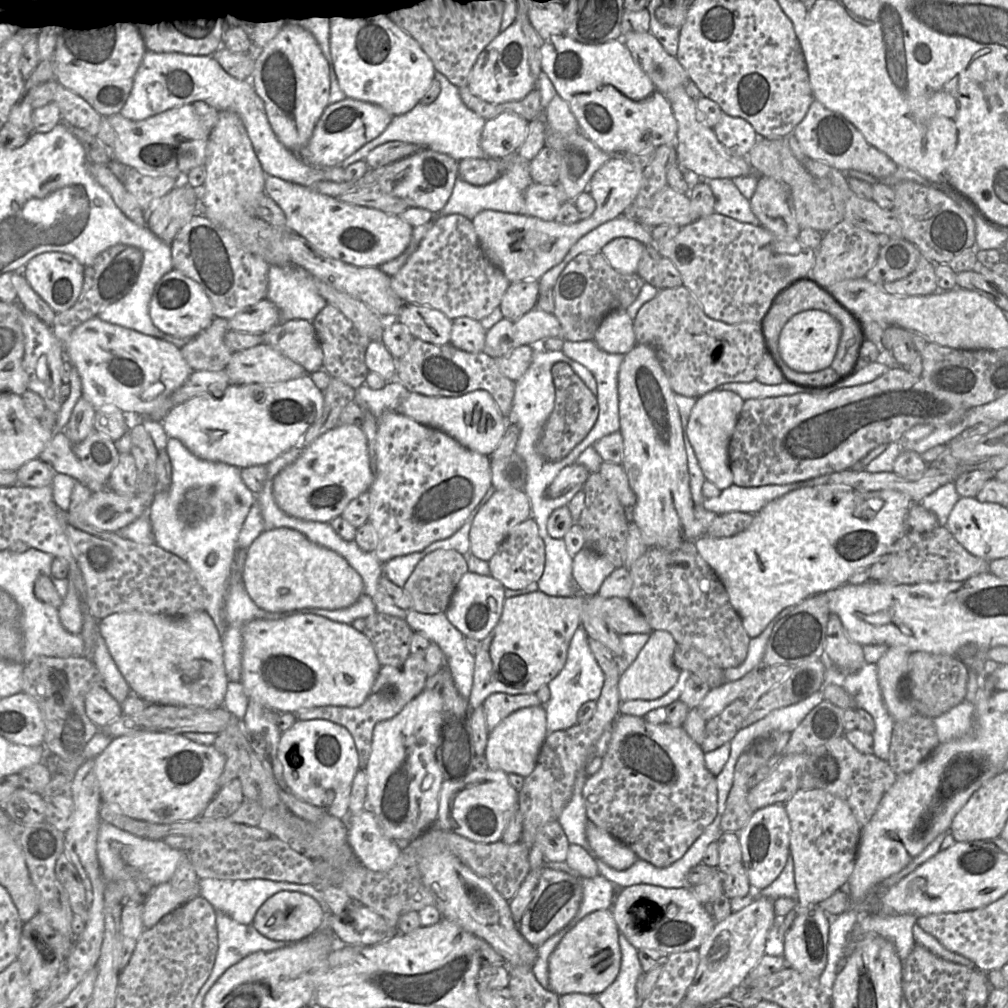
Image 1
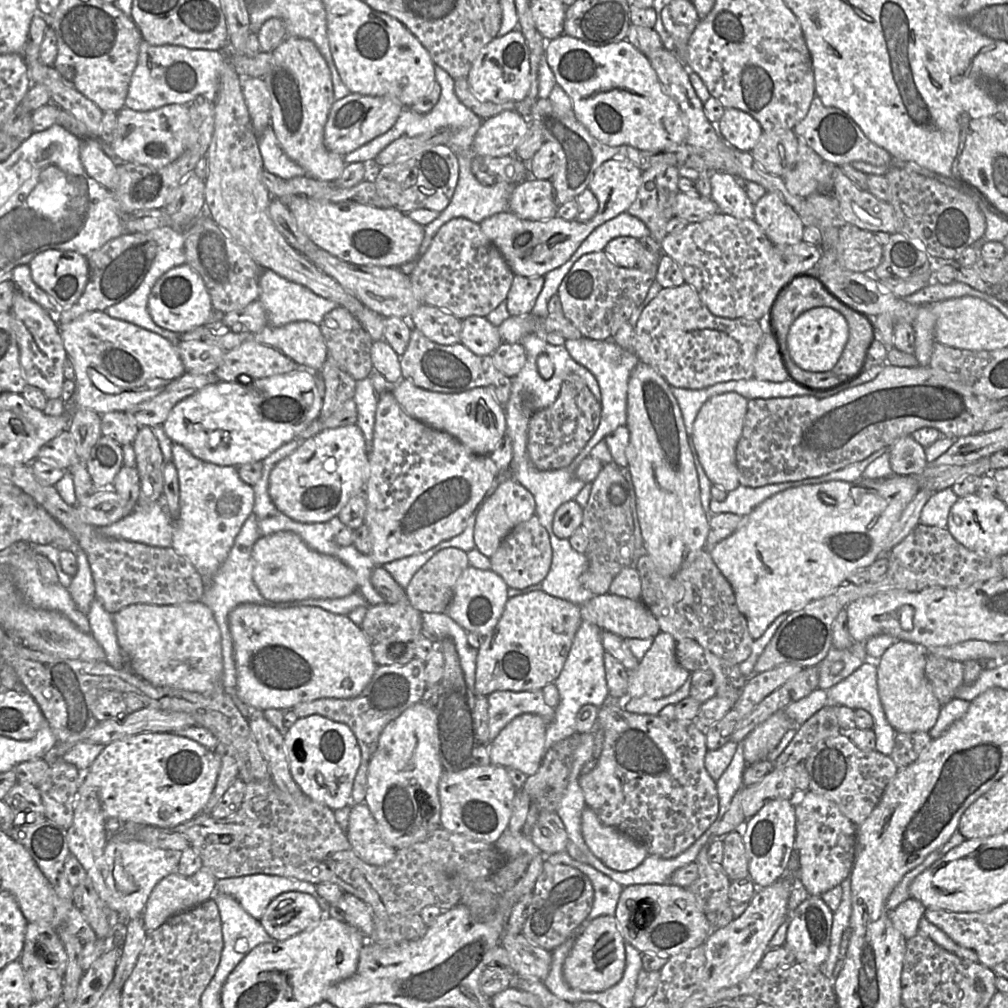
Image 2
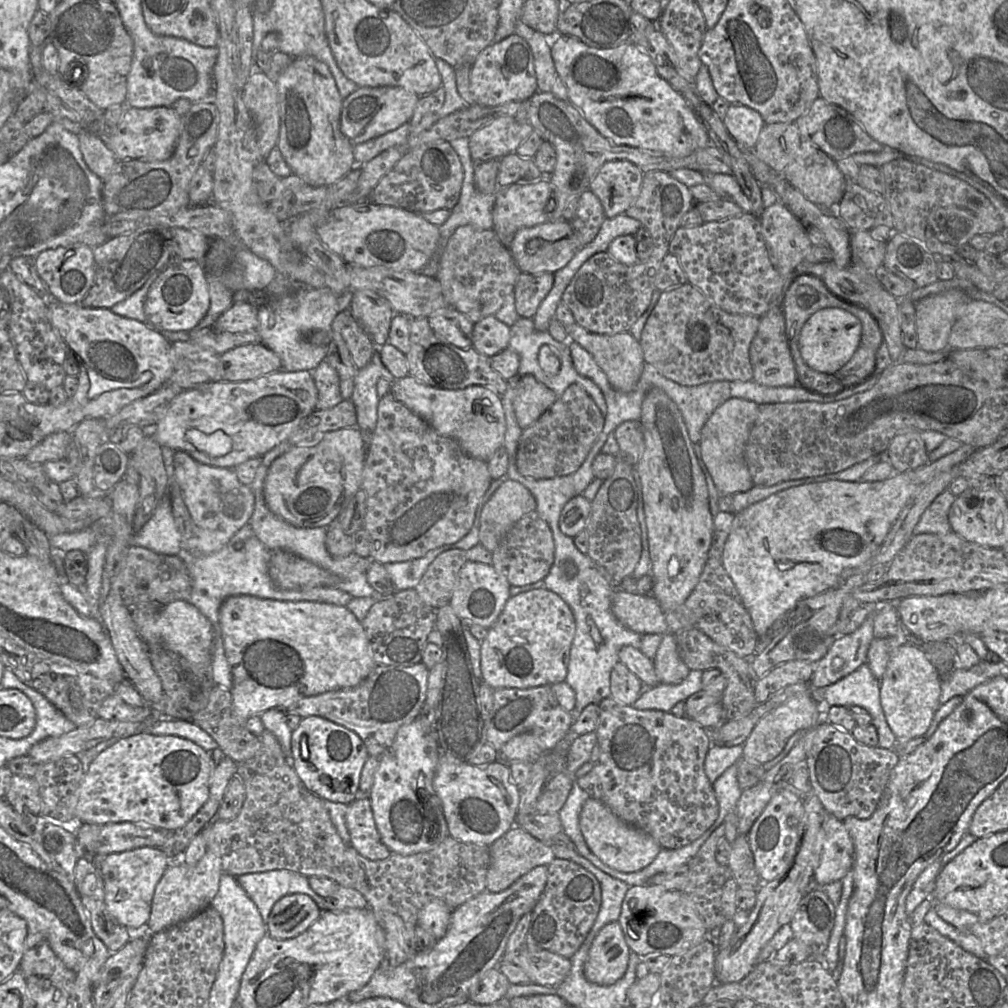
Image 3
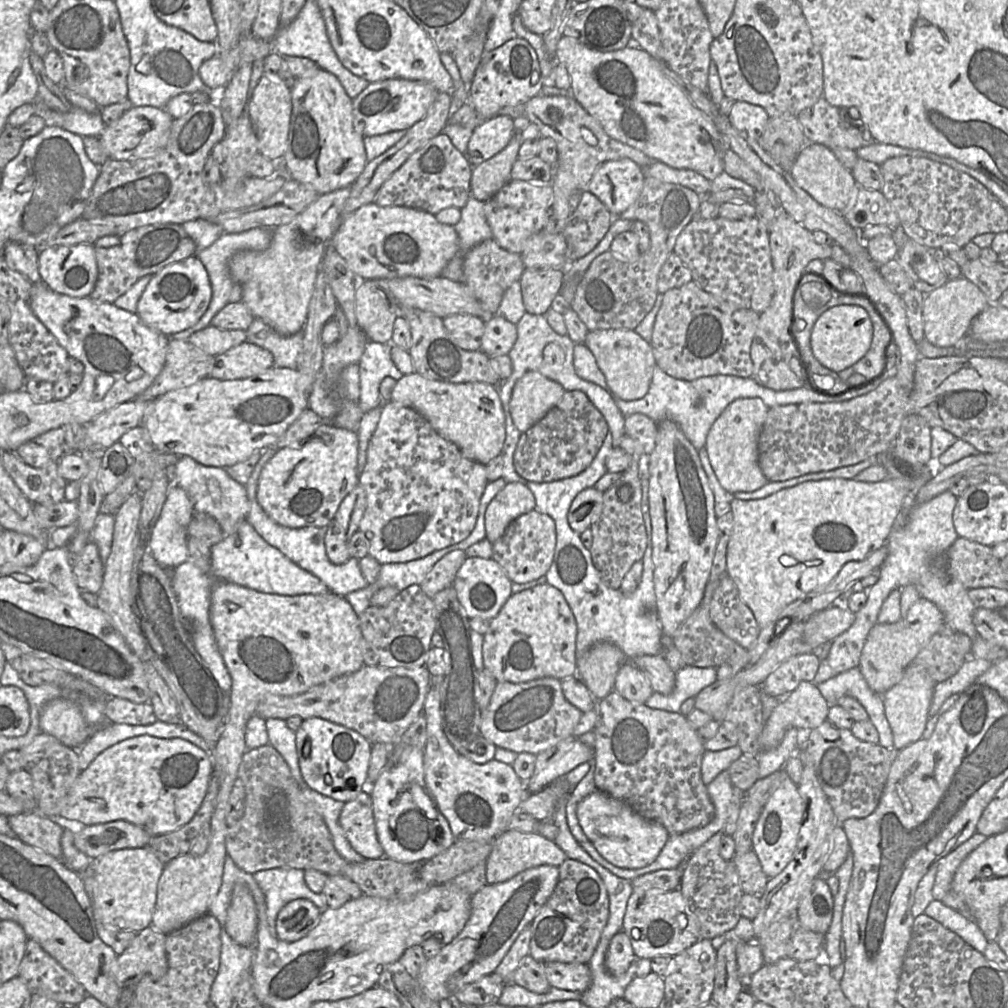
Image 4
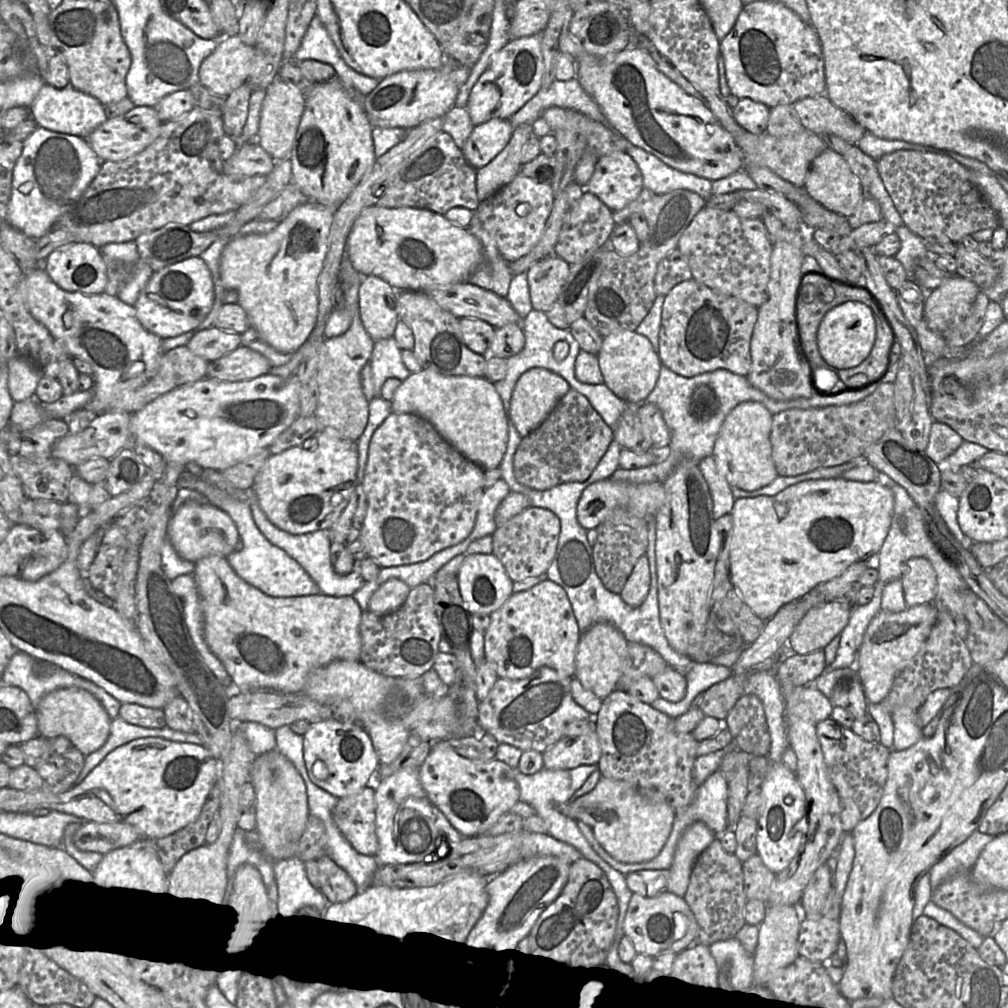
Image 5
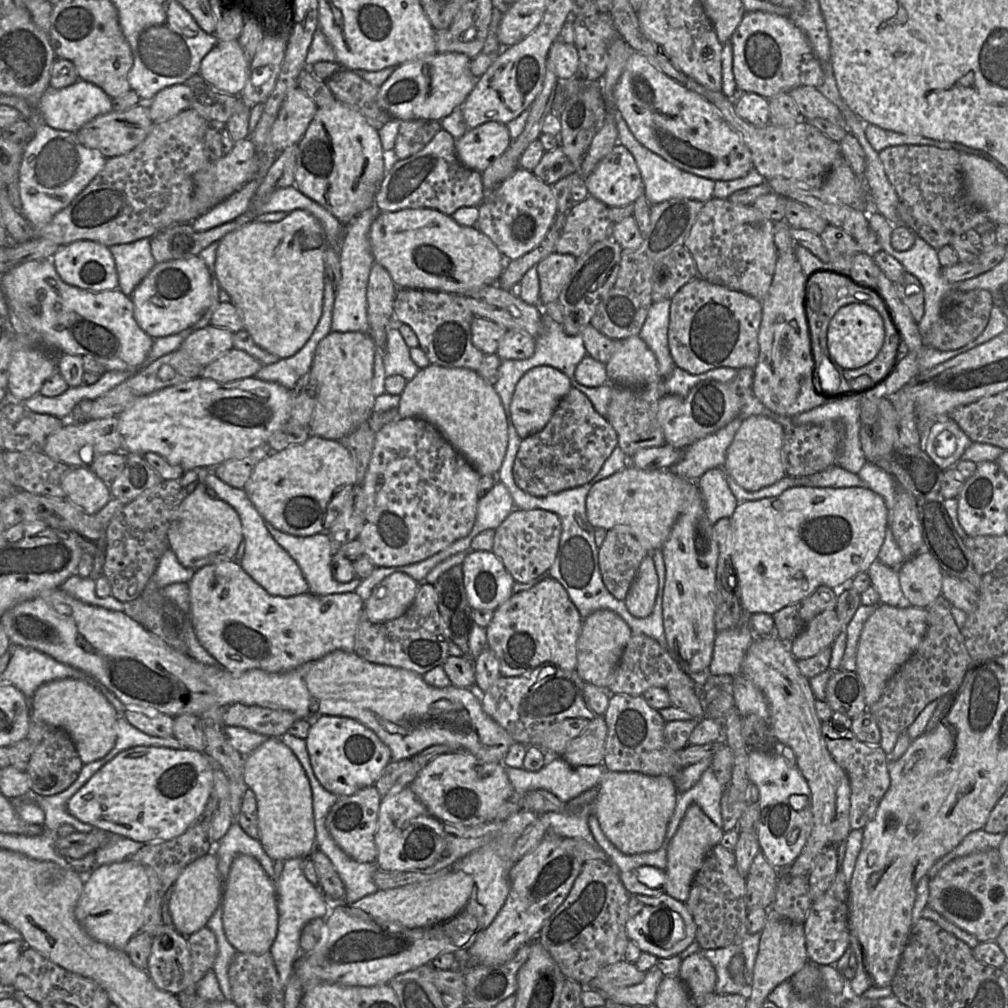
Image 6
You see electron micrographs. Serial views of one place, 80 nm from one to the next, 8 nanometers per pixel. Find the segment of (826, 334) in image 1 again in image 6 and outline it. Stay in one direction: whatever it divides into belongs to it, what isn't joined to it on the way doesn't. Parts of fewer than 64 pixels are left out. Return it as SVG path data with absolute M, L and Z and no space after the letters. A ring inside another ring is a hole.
M850 303L841 307L831 319L827 346L832 359L843 369L858 369L871 362L879 353L885 339L884 322L873 307Z

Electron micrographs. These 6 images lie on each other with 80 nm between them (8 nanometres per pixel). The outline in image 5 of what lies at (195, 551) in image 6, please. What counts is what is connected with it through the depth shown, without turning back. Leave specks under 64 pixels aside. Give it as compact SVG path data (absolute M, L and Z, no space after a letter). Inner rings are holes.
M187 501L173 512L167 525L167 539L185 560L196 563L208 556L227 557L235 550L239 533L233 519L222 509L210 503Z

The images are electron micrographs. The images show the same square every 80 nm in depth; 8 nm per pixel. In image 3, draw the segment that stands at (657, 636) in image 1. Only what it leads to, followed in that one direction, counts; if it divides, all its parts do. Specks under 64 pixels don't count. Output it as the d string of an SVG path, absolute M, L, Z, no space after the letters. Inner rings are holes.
M671 633L662 635L652 660L659 684L679 684L689 674L690 669L679 657L677 643Z

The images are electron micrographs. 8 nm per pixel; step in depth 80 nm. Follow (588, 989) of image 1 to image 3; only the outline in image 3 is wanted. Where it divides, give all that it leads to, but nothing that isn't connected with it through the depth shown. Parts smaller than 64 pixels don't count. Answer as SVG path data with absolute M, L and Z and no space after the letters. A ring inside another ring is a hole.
M617 921L604 925L588 951L585 978L598 985L611 985L625 973L630 949Z

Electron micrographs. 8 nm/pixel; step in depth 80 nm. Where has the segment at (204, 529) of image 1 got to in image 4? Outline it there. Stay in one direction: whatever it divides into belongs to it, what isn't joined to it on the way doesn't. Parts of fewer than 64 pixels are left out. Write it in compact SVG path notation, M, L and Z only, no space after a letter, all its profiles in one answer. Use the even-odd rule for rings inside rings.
M180 456L174 465L174 484L188 494L195 512L212 516L220 525L223 535L231 535L247 519L250 502L246 486L235 481L226 468L206 466L190 456Z

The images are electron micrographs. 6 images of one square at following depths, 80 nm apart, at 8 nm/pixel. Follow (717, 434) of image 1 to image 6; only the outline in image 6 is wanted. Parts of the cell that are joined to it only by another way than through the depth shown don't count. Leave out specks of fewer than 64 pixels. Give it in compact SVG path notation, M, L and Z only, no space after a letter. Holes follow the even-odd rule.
M753 415L744 419L727 449L723 469L747 491L758 491L786 476L782 463L784 428L773 419Z

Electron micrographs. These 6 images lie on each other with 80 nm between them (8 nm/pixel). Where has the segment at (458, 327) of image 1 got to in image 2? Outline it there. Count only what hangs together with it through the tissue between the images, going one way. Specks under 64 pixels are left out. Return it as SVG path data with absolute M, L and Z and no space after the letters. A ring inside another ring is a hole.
M470 316L462 320L460 343L478 356L492 355L503 343L498 328L486 317Z

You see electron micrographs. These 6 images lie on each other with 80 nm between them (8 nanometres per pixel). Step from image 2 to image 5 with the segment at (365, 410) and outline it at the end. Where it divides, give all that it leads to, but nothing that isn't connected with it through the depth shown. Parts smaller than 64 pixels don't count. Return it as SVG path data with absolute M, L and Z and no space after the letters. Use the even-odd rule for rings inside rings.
M393 336L375 341L369 364L377 396L380 396L380 390L388 378L403 381L411 374L403 363L401 349Z

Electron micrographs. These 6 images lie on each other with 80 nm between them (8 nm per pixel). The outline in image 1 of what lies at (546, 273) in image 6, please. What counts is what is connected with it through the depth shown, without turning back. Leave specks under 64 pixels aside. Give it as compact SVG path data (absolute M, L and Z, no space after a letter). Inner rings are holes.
M539 280L511 283L499 305L503 317L518 320L536 307L539 294Z

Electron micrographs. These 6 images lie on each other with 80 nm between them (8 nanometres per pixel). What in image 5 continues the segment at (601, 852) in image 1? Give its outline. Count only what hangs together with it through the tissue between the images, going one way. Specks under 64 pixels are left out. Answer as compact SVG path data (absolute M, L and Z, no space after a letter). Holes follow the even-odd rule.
M602 776L592 791L573 803L557 805L557 810L588 825L602 848L623 863L641 863L655 858L665 845L675 818L674 808L659 793L643 792L628 782Z

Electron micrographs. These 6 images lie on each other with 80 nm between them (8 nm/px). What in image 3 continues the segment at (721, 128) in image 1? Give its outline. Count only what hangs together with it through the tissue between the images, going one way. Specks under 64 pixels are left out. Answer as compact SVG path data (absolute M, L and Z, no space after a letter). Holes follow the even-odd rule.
M731 104L723 122L730 136L744 150L754 150L766 125L756 110L741 104Z

